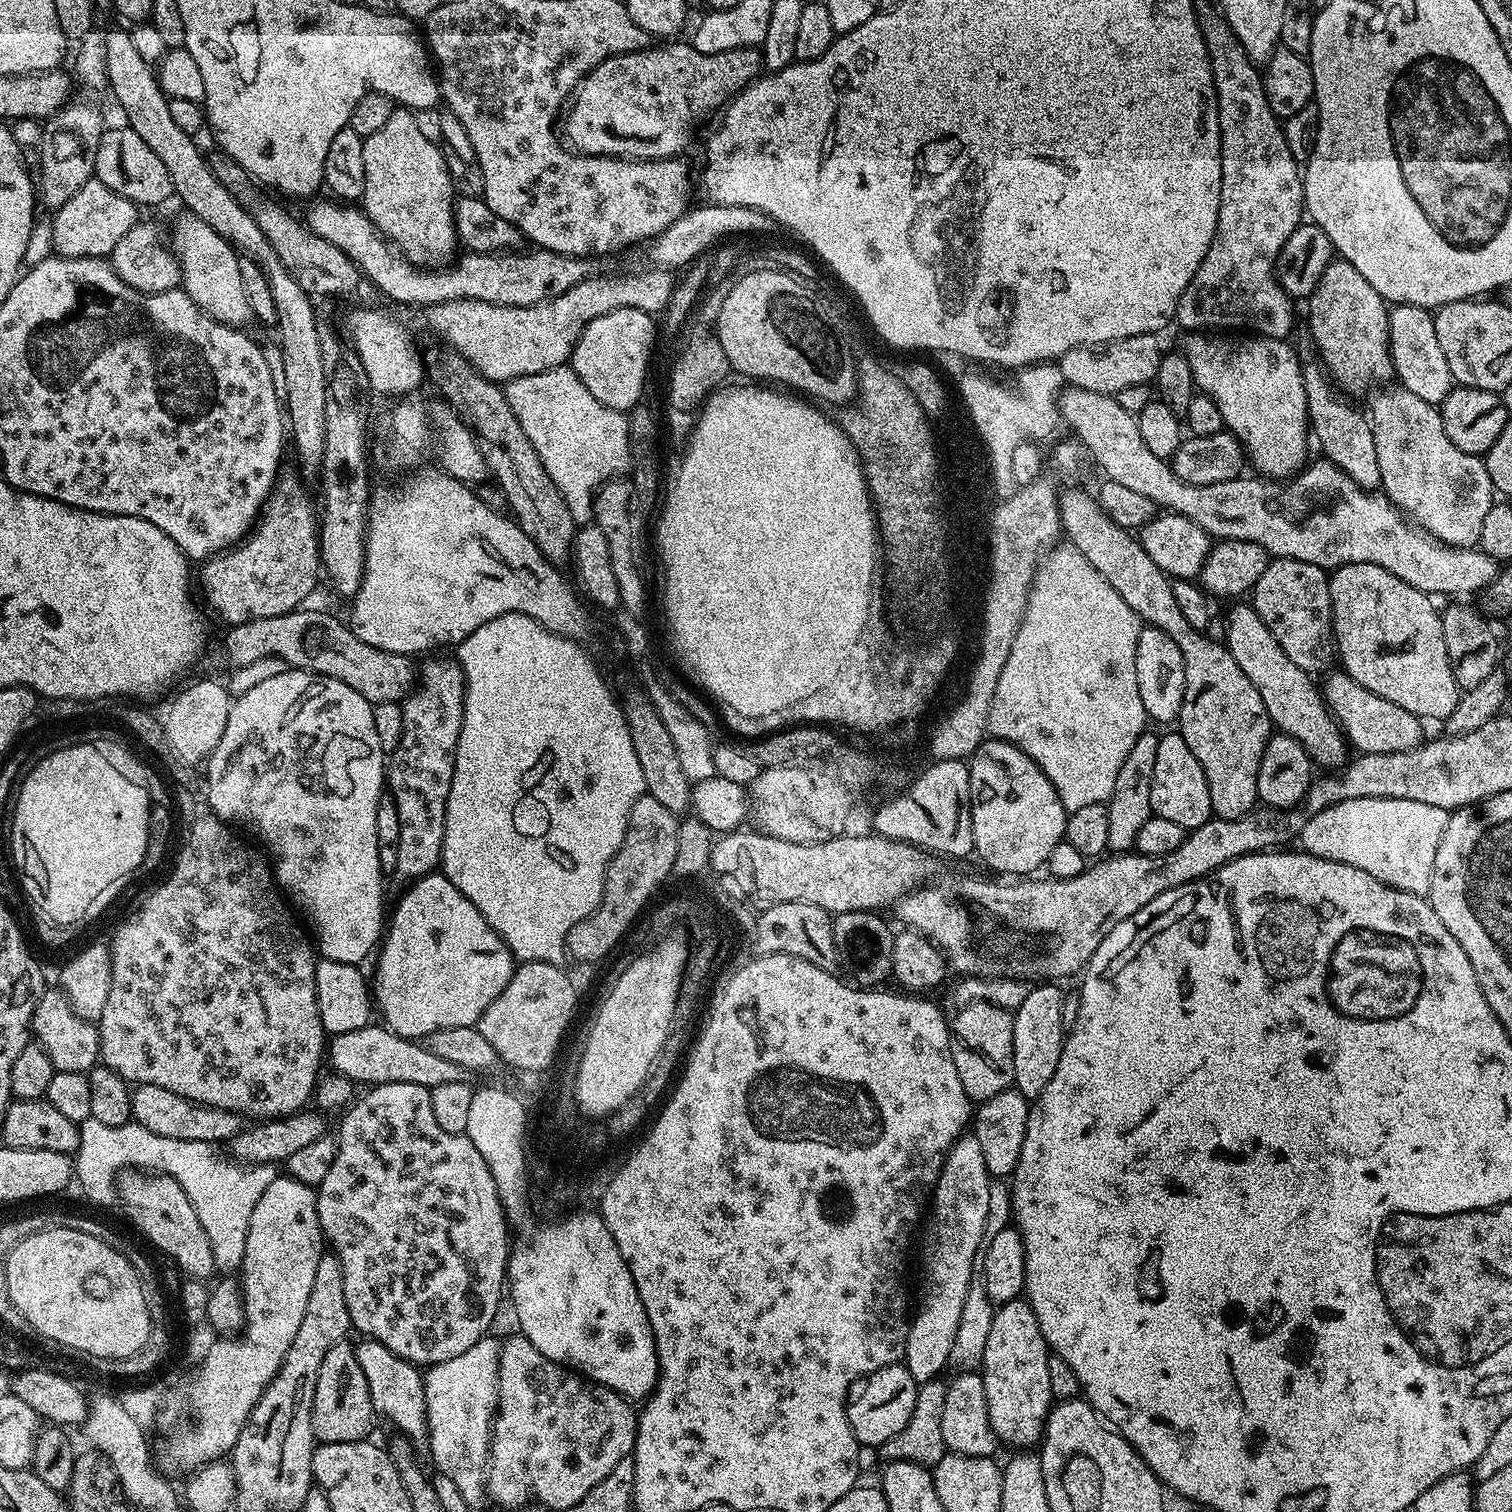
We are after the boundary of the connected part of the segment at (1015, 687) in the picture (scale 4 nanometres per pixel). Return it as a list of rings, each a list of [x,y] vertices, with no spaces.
[[[1067,542],[1057,543],[1056,547],[1048,553],[1036,569],[1036,577],[1032,579],[1032,589],[1028,591],[1028,605],[1024,611],[1024,617],[1020,623],[1018,634],[1014,638],[1014,646],[1010,646],[1010,658],[1006,658],[1006,666],[1002,666],[1002,678],[998,678],[998,690],[994,690],[994,702],[990,706],[990,718],[988,719],[988,731],[997,740],[1006,740],[1010,744],[1017,744],[1028,757],[1050,778],[1058,798],[1062,802],[1065,813],[1079,810],[1081,806],[1094,806],[1095,804],[1107,804],[1110,794],[1114,790],[1114,782],[1118,779],[1118,770],[1125,760],[1126,754],[1130,754],[1130,746],[1146,730],[1146,717],[1142,698],[1138,694],[1138,674],[1136,673],[1136,643],[1142,627],[1139,616],[1122,602],[1118,590],[1086,562],[1083,554]]]

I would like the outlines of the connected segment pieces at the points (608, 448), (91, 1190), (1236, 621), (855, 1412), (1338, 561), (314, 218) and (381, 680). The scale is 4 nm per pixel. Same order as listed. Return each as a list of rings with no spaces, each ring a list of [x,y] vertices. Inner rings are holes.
[[[571,366],[542,370],[542,374],[526,374],[507,381],[504,396],[510,402],[510,410],[514,410],[514,418],[518,418],[518,426],[522,426],[526,438],[530,438],[530,446],[538,454],[542,466],[546,466],[550,482],[554,482],[562,498],[566,498],[566,506],[577,525],[591,525],[594,520],[592,501],[596,499],[597,488],[627,473],[630,468],[627,415],[598,402],[598,398],[594,398],[594,394],[582,386],[582,378],[578,378]]]
[[[83,1120],[80,1125],[80,1145],[74,1153],[74,1176],[80,1180],[80,1188],[96,1204],[108,1204],[114,1200],[114,1181],[121,1170],[151,1170],[174,1178],[182,1190],[186,1190],[186,1198],[194,1206],[194,1214],[198,1214],[198,1222],[202,1222],[202,1230],[206,1230],[206,1238],[210,1238],[210,1246],[214,1250],[214,1262],[217,1269],[224,1274],[232,1274],[240,1267],[246,1254],[246,1230],[250,1230],[250,1214],[254,1214],[254,1206],[258,1206],[258,1198],[266,1194],[270,1182],[278,1175],[276,1164],[242,1164],[226,1158],[219,1152],[216,1144],[206,1142],[186,1142],[178,1138],[162,1138],[154,1134],[154,1130],[146,1130],[146,1126],[129,1122],[122,1126],[102,1126],[97,1120]]]
[[[1236,602],[1226,615],[1227,639],[1226,646],[1242,666],[1242,674],[1254,682],[1258,694],[1262,694],[1262,702],[1266,702],[1268,717],[1283,735],[1294,738],[1308,751],[1309,756],[1317,765],[1340,766],[1345,763],[1344,748],[1346,737],[1340,731],[1339,724],[1332,719],[1332,713],[1324,704],[1324,697],[1311,675],[1302,671],[1290,658],[1286,658],[1286,650],[1274,642],[1274,634],[1266,630],[1266,622],[1258,618],[1251,603]]]
[[[898,1363],[879,1368],[863,1384],[860,1397],[857,1400],[855,1397],[847,1405],[848,1421],[854,1438],[861,1446],[879,1446],[890,1442],[890,1438],[894,1438],[894,1434],[898,1434],[898,1430],[904,1429],[906,1422],[910,1422],[910,1414],[914,1414],[914,1402],[918,1398],[918,1381],[910,1374],[907,1366]]]
[[[1065,387],[1059,394],[1059,415],[1064,424],[1068,423],[1076,431],[1073,432],[1075,437],[1084,445],[1087,455],[1096,459],[1097,466],[1105,472],[1103,475],[1107,479],[1150,498],[1161,509],[1190,518],[1190,522],[1198,522],[1198,526],[1202,526],[1202,530],[1206,530],[1213,538],[1254,542],[1262,546],[1269,557],[1310,562],[1325,570],[1335,570],[1343,564],[1382,566],[1382,570],[1390,570],[1390,574],[1402,578],[1402,582],[1414,586],[1414,590],[1422,590],[1436,598],[1468,598],[1471,592],[1481,593],[1500,573],[1501,561],[1490,558],[1485,552],[1481,552],[1479,547],[1455,548],[1440,543],[1423,528],[1409,522],[1404,513],[1395,504],[1390,503],[1387,496],[1376,490],[1360,488],[1329,460],[1312,460],[1283,482],[1269,478],[1237,478],[1198,486],[1182,482],[1182,478],[1174,474],[1168,460],[1158,458],[1158,454],[1153,454],[1147,448],[1142,432],[1138,430],[1136,416],[1130,410],[1122,410],[1115,396],[1098,394],[1094,390]]]
[[[331,199],[319,200],[315,201],[317,204],[309,210],[308,218],[306,217],[309,230],[318,234],[318,238],[326,238],[326,242],[334,242],[338,250],[346,253],[379,295],[381,292],[400,304],[417,304],[417,309],[420,310],[451,300],[477,300],[498,306],[534,306],[538,302],[558,298],[558,294],[566,294],[570,286],[578,286],[578,282],[597,271],[595,259],[567,256],[545,248],[536,248],[531,250],[532,252],[465,251],[464,257],[461,255],[451,266],[429,270],[419,264],[410,263],[397,251],[392,241],[377,230],[374,222],[370,222],[368,215],[359,207],[333,202]]]
[[[316,608],[287,612],[274,618],[254,618],[245,624],[234,624],[224,636],[224,660],[229,669],[250,666],[262,658],[276,656],[289,669],[302,668],[305,673],[317,672],[320,678],[342,682],[350,692],[362,694],[372,705],[400,702],[412,691],[418,680],[418,668],[402,652],[378,650],[358,638],[347,623]]]

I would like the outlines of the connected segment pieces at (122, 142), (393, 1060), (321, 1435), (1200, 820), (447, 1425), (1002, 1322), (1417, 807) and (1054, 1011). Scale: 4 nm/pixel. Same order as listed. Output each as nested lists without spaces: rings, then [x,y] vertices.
[[[127,126],[121,128],[105,127],[98,144],[95,179],[102,182],[102,186],[110,186],[114,194],[122,194],[122,198],[131,200],[137,206],[143,204],[164,204],[173,199],[170,174],[166,174],[166,166],[162,166],[162,158],[134,134],[134,130]]]
[[[369,1026],[366,1028],[359,1028],[358,1030],[350,1030],[349,1032],[343,1032],[337,1036],[332,1036],[330,1043],[326,1048],[326,1060],[330,1065],[332,1063],[331,1071],[338,1076],[345,1076],[350,1078],[357,1085],[364,1084],[363,1086],[375,1086],[377,1084],[389,1084],[390,1082],[414,1082],[414,1086],[422,1086],[426,1089],[432,1089],[436,1086],[445,1085],[446,1082],[458,1082],[465,1079],[466,1073],[462,1066],[456,1066],[454,1062],[446,1062],[446,1058],[438,1058],[438,1054],[434,1054],[427,1048],[423,1043],[417,1042],[415,1040],[408,1039],[407,1036],[400,1036],[398,1033],[392,1031],[391,1028],[387,1026],[379,1026],[380,1028],[375,1028],[375,1026]]]
[[[348,1342],[330,1346],[318,1370],[318,1382],[312,1403],[312,1435],[320,1444],[368,1440],[372,1432],[372,1399],[366,1386],[366,1374],[358,1366],[355,1347]]]
[[[1172,730],[1160,736],[1158,755],[1154,761],[1154,774],[1150,782],[1150,806],[1153,816],[1167,818],[1169,822],[1178,822],[1178,826],[1185,830],[1197,828],[1213,819],[1206,774],[1198,758],[1194,758],[1190,746],[1186,746],[1186,742],[1180,737],[1179,731]]]
[[[483,1336],[458,1358],[433,1364],[423,1373],[428,1419],[426,1449],[432,1455],[436,1472],[441,1468],[480,1468],[480,1464],[489,1467],[501,1345],[494,1336]]]
[[[1021,1298],[1014,1302],[1006,1302],[995,1309],[990,1334],[986,1339],[984,1359],[978,1367],[978,1371],[984,1378],[986,1410],[990,1414],[992,1428],[996,1431],[996,1439],[1001,1445],[1009,1444],[1012,1450],[1028,1450],[1041,1443],[1044,1422],[1048,1419],[1048,1413],[1054,1404],[1050,1390],[1050,1377],[1046,1367],[1049,1355],[1048,1343],[1027,1299]]]
[[[1354,798],[1308,817],[1306,826],[1300,831],[1298,844],[1312,856],[1358,866],[1358,870],[1366,870],[1370,878],[1378,878],[1378,882],[1394,890],[1427,897],[1434,874],[1434,854],[1438,854],[1438,842],[1442,842],[1442,830],[1446,830],[1449,815],[1449,809],[1426,806],[1426,802],[1402,798]]]
[[[1040,982],[1035,986],[1029,987],[1026,998],[1022,1001],[1022,1006],[1018,1006],[1014,1010],[1012,1017],[1012,1029],[1014,1030],[1014,1078],[1012,1079],[1013,1085],[1017,1088],[1023,1096],[1035,1098],[1041,1096],[1046,1090],[1046,1082],[1050,1082],[1050,1078],[1054,1078],[1054,1070],[1058,1070],[1058,1058],[1062,1054],[1062,1046],[1064,1045],[1064,1037],[1066,1030],[1062,1026],[1062,1002],[1066,995],[1065,989],[1060,989],[1061,985],[1056,982]]]

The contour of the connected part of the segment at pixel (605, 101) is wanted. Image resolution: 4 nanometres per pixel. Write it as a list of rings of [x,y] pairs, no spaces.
[[[664,42],[661,48],[649,46],[641,52],[624,52],[620,56],[611,56],[601,62],[582,82],[577,86],[576,91],[570,97],[570,103],[562,116],[562,136],[567,147],[571,151],[581,153],[585,156],[614,156],[617,160],[658,160],[661,158],[676,158],[681,155],[684,148],[683,136],[691,130],[692,124],[707,118],[711,112],[719,113],[739,92],[757,79],[762,72],[762,61],[760,53],[754,48],[739,48],[738,50],[722,50],[722,54],[702,54],[702,50],[693,48],[691,43],[676,44],[680,42]]]

